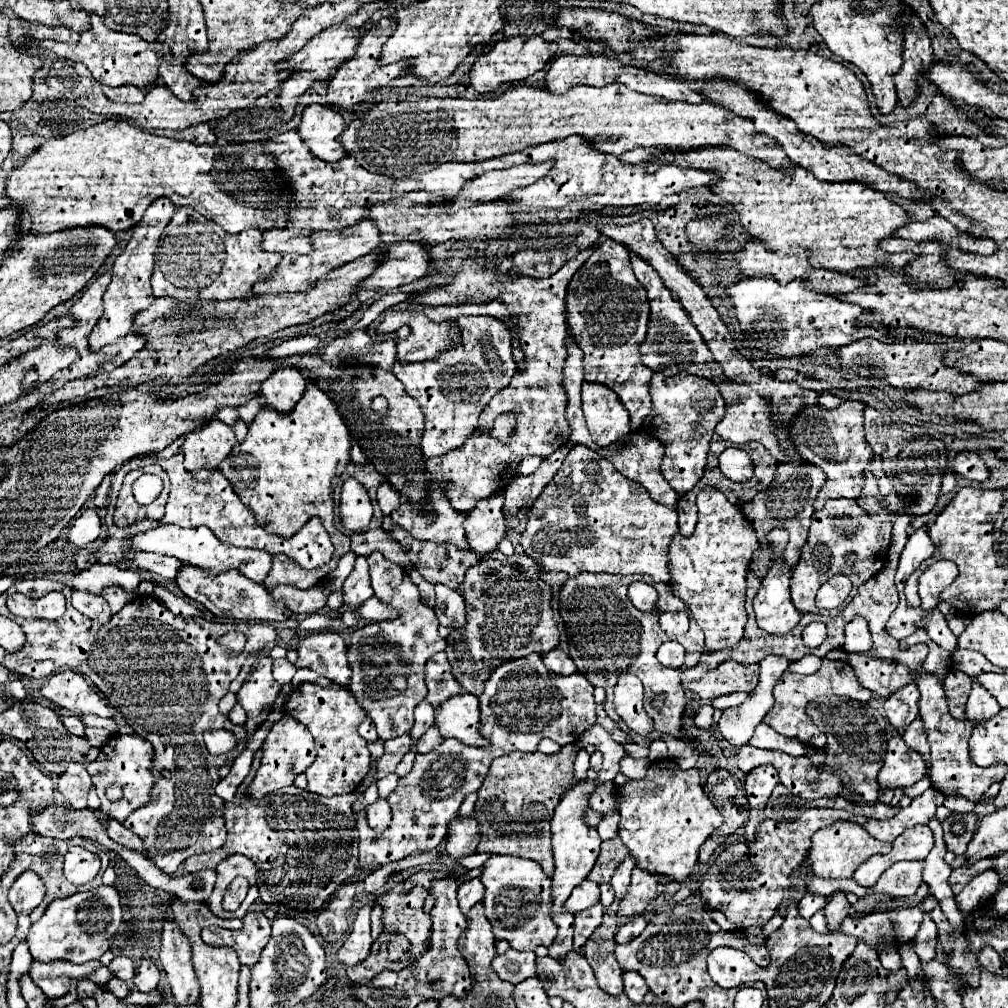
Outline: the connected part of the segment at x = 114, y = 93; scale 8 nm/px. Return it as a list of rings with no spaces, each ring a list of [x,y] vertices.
[[[103,86],[103,94],[113,102],[127,102],[127,104],[139,104],[145,98],[145,92],[135,86],[121,86],[121,88]]]

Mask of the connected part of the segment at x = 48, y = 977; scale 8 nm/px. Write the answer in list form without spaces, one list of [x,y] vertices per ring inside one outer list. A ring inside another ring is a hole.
[[[33,962],[29,976],[33,982],[43,990],[43,994],[49,1000],[61,998],[71,990],[73,978],[83,978],[99,968],[99,962],[87,962],[87,964],[73,964],[73,962]]]

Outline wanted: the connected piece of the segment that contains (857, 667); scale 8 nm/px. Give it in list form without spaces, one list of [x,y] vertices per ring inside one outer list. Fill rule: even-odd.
[[[849,654],[847,662],[855,670],[859,682],[881,698],[889,698],[891,694],[895,694],[895,690],[915,682],[915,680],[891,680],[891,662],[875,656]]]

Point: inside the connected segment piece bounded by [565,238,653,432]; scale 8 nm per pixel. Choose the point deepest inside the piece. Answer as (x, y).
(607, 311)

